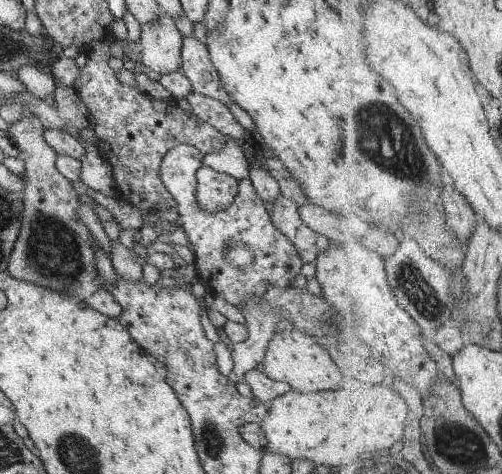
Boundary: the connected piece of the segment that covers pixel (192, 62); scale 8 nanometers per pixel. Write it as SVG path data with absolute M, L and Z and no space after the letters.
M193 34L181 40L180 57L179 68L190 82L192 91L222 102L224 106L231 102L220 86L219 76L208 59L207 49Z

